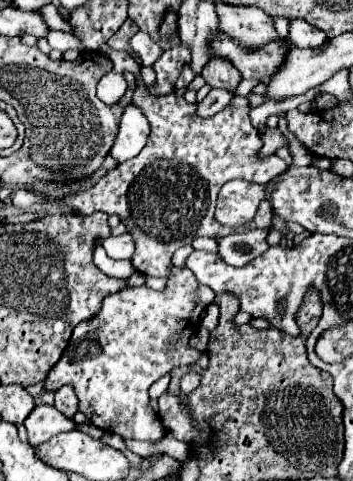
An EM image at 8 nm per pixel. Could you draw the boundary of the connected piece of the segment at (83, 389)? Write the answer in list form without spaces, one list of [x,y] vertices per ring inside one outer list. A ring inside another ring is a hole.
[[[170,267],[170,275],[168,275],[168,279],[166,279],[164,291],[152,291],[152,289],[148,289],[148,287],[142,285],[142,287],[126,287],[126,289],[122,289],[122,291],[118,291],[118,293],[112,293],[112,295],[104,297],[104,299],[102,299],[102,309],[100,309],[92,319],[86,319],[86,321],[82,321],[82,323],[78,323],[78,325],[74,327],[74,333],[72,333],[72,337],[70,337],[70,343],[68,343],[68,347],[64,349],[60,361],[52,367],[52,371],[50,371],[48,377],[44,379],[44,389],[46,389],[46,391],[56,391],[56,389],[60,389],[62,385],[76,385],[76,395],[78,395],[78,399],[80,399],[80,411],[82,411],[88,419],[92,419],[92,423],[94,423],[96,427],[100,427],[100,429],[104,429],[104,431],[112,431],[112,433],[120,435],[122,439],[142,439],[142,441],[158,441],[158,439],[162,439],[162,437],[164,437],[164,427],[160,425],[160,417],[154,413],[154,409],[152,409],[150,403],[148,403],[148,389],[150,389],[150,385],[152,385],[154,381],[158,381],[160,377],[164,377],[166,373],[170,373],[174,367],[192,365],[197,362],[202,352],[190,346],[190,337],[192,337],[192,335],[196,333],[196,329],[200,327],[200,313],[212,303],[214,297],[216,297],[216,293],[212,293],[212,289],[200,285],[200,283],[196,281],[196,277],[192,277],[192,273],[188,273],[188,269],[180,269],[180,267]]]

